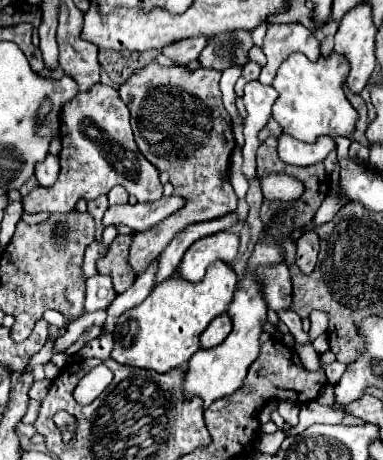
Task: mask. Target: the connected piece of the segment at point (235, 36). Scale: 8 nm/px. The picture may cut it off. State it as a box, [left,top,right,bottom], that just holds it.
[199,30,253,70]

